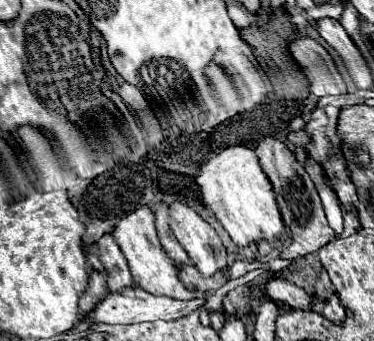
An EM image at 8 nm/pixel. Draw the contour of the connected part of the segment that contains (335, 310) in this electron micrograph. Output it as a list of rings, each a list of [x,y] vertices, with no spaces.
[[[331,296],[331,298],[325,302],[323,316],[325,316],[327,320],[331,320],[333,324],[341,324],[341,322],[345,320],[345,308],[339,304],[339,298],[337,298],[337,296]]]

